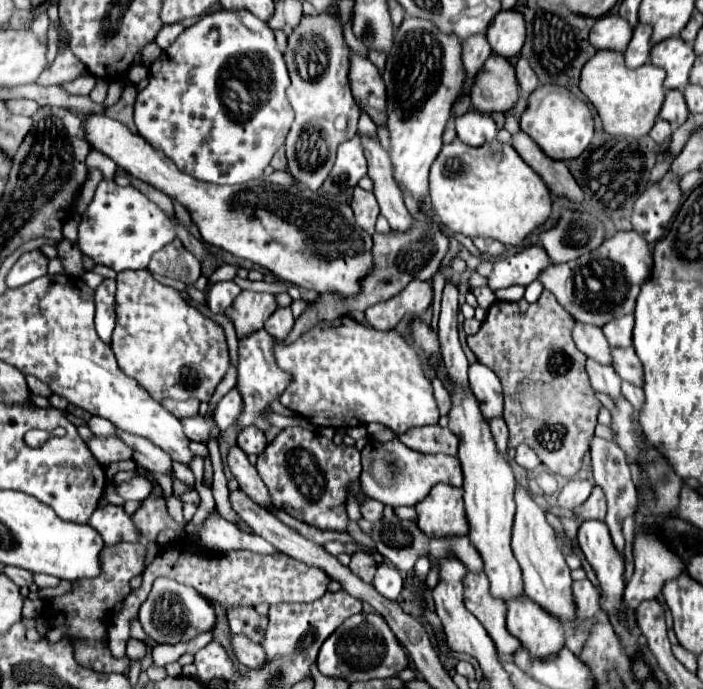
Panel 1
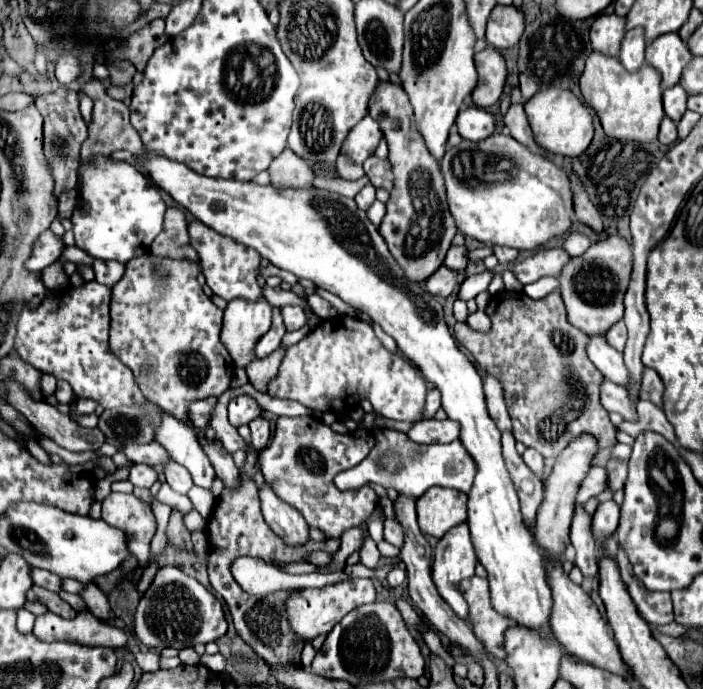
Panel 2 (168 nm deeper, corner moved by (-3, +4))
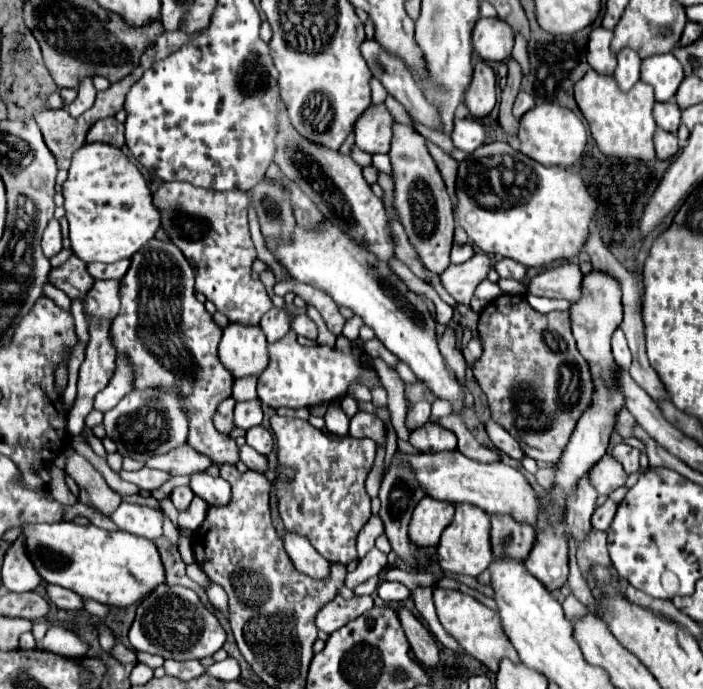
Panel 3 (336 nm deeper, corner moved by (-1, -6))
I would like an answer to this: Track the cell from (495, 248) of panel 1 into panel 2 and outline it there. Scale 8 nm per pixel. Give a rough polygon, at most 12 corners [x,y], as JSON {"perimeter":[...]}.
{"perimeter":[[492,246],[500,264],[512,264],[518,258],[516,248]]}

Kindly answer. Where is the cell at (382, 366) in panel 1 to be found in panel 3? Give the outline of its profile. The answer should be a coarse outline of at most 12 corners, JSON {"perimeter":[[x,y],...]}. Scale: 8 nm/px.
{"perimeter":[[268,346],[258,398],[312,408],[344,398],[354,380],[382,384],[360,348]]}

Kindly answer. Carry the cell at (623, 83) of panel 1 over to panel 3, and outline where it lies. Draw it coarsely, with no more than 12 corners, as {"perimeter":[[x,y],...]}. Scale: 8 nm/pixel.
{"perimeter":[[588,70],[576,102],[600,152],[656,158],[654,90]]}

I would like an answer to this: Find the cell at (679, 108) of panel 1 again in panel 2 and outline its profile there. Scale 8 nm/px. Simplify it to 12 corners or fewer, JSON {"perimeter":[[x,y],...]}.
{"perimeter":[[680,86],[664,90],[668,118],[680,122],[686,112],[686,92]]}

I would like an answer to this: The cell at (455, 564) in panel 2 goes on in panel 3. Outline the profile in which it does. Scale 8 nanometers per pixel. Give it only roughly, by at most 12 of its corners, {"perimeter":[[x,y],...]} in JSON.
{"perimeter":[[458,504],[436,558],[444,572],[482,574],[494,558],[490,516]]}

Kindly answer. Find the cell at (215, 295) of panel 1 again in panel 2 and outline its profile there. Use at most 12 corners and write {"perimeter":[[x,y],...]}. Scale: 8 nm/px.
{"perimeter":[[188,226],[210,290],[260,300],[260,254],[204,226]]}

